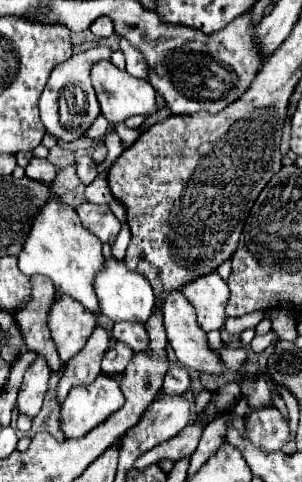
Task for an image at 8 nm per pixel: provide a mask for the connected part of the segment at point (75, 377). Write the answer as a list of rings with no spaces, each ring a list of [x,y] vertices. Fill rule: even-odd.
[[[105,329],[93,331],[85,349],[65,365],[65,373],[57,387],[57,401],[65,401],[67,391],[71,391],[71,387],[89,385],[99,375],[99,365],[101,365],[103,353],[109,347],[109,341],[111,341],[111,335]]]

